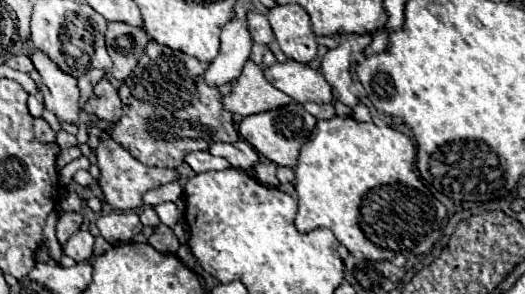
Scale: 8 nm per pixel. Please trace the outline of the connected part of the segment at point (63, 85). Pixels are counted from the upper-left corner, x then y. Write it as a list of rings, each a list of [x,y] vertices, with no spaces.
[[[36,51],[32,55],[32,63],[38,69],[42,77],[42,95],[44,105],[48,111],[52,111],[62,123],[74,123],[78,125],[80,119],[80,89],[76,85],[76,79],[60,71],[42,51]]]

